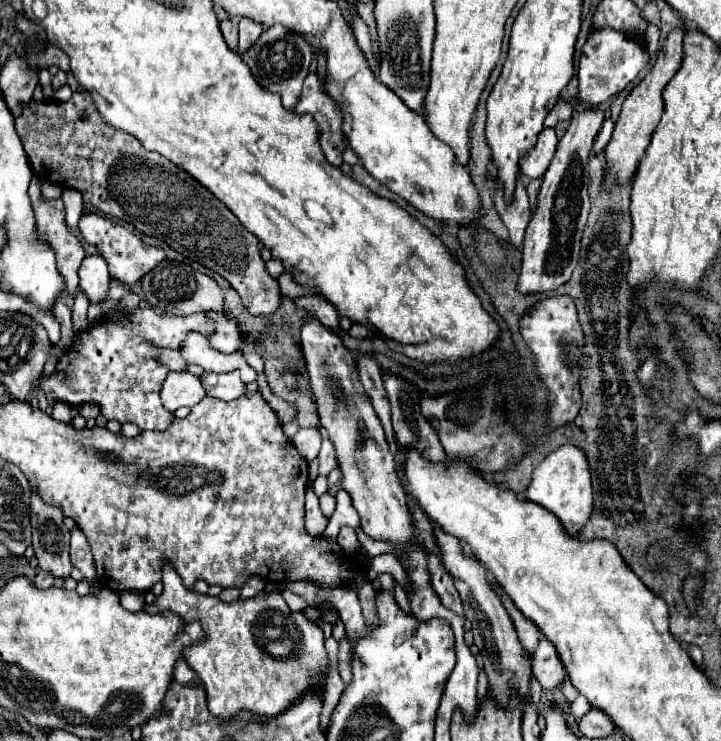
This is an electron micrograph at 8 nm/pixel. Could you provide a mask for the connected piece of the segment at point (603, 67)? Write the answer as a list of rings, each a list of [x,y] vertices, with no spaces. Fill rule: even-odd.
[[[602,28],[600,32],[590,34],[590,38],[584,44],[582,60],[578,66],[578,78],[580,78],[580,100],[586,106],[598,106],[606,102],[610,96],[616,96],[622,92],[630,82],[640,78],[648,68],[648,54],[642,48],[640,42],[628,40],[620,32],[614,32],[610,28]]]

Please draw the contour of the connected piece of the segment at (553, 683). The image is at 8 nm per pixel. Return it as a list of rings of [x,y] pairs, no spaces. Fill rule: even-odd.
[[[546,638],[540,640],[540,646],[532,654],[532,670],[544,690],[560,688],[566,678],[566,668],[554,648]]]

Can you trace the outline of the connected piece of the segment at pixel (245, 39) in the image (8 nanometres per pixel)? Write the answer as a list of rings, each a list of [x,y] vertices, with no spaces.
[[[240,20],[240,42],[238,42],[238,54],[246,52],[246,48],[250,48],[250,44],[254,44],[254,40],[258,40],[258,36],[262,34],[262,26],[252,22],[252,20]]]

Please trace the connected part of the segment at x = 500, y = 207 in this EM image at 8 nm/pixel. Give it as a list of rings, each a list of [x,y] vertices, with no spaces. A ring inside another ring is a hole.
[[[518,180],[518,186],[516,186],[516,192],[514,192],[514,200],[510,204],[506,204],[502,200],[502,194],[500,190],[496,190],[494,194],[494,204],[496,204],[496,210],[504,222],[504,226],[508,228],[508,238],[510,238],[510,244],[518,250],[522,250],[522,240],[524,240],[524,232],[526,232],[526,226],[530,222],[530,204],[528,204],[528,196],[526,196],[526,188],[524,184]]]

